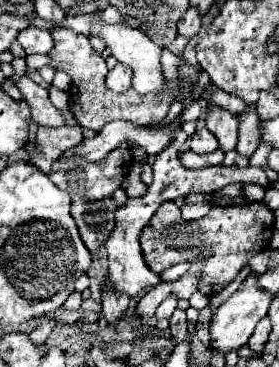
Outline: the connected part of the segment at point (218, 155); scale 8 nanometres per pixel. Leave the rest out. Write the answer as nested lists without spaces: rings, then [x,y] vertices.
[[[187,150],[187,152],[179,154],[179,160],[185,168],[207,168],[207,166],[221,164],[223,156],[225,156],[223,150],[215,150],[215,152],[209,152],[209,154],[195,154],[195,152]]]

